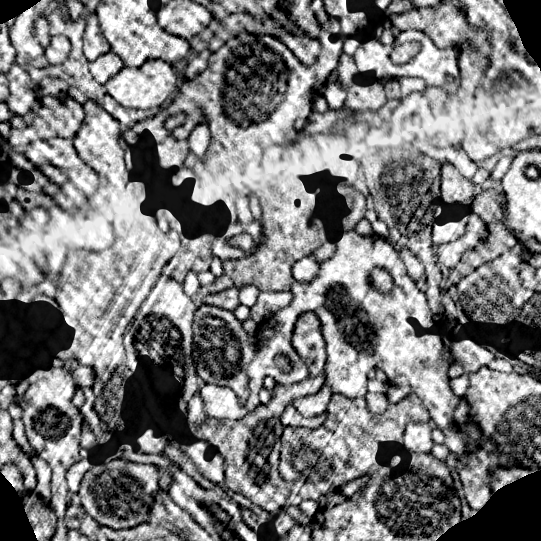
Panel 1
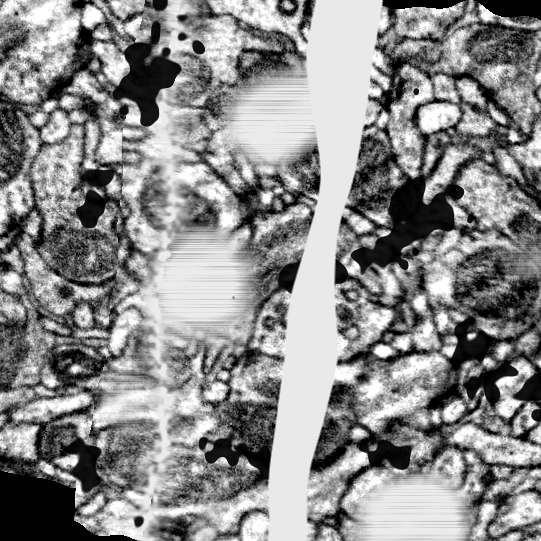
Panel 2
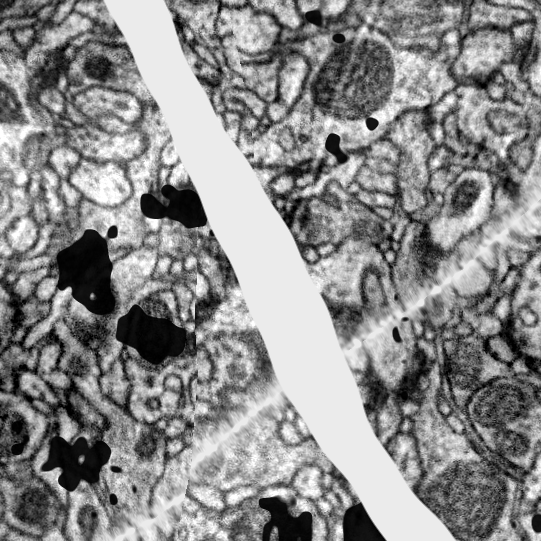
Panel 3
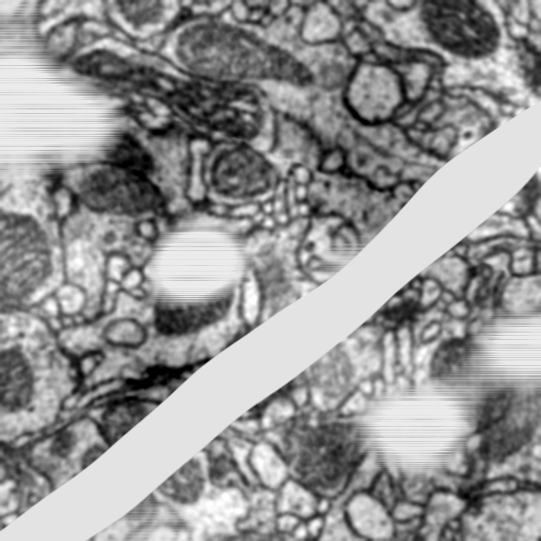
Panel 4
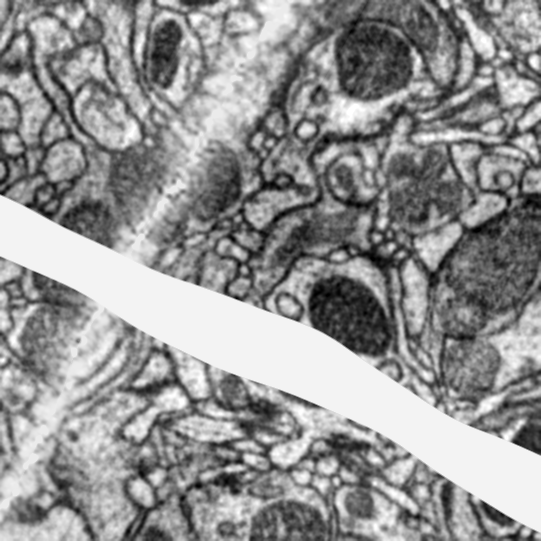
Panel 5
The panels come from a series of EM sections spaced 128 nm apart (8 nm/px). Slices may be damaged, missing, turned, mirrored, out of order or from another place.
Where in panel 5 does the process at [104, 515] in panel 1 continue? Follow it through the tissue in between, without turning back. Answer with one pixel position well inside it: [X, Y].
[15, 389]

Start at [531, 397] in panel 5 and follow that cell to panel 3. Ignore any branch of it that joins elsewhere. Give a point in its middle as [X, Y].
[507, 415]

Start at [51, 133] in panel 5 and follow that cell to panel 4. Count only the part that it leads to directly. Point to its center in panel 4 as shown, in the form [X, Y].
[357, 46]

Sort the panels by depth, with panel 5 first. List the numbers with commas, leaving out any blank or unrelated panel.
5, 2, 4, 1, 3

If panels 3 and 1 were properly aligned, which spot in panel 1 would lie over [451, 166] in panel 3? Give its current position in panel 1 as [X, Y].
[380, 117]

